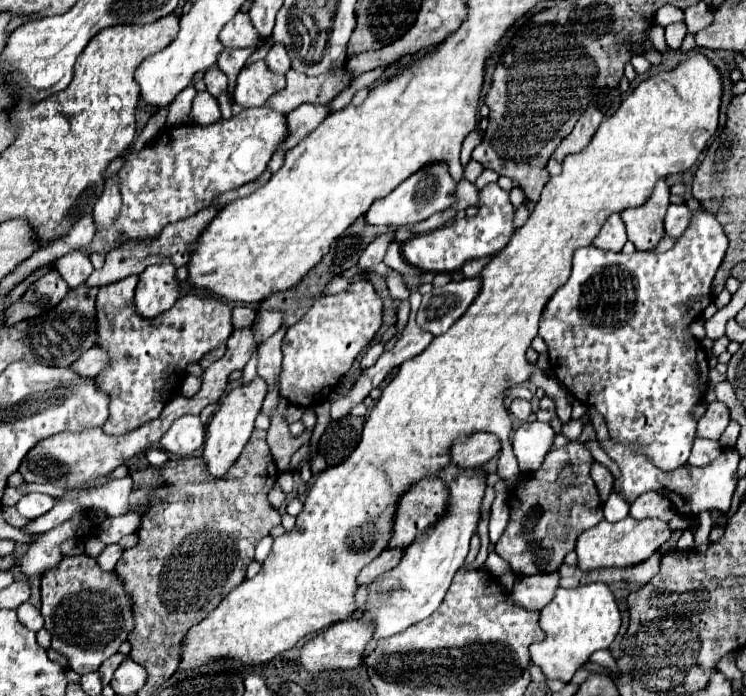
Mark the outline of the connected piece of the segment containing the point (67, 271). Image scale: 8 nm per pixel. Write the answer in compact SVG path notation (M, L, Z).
M72 251L72 253L64 255L64 257L60 257L54 263L54 269L64 277L64 281L70 287L78 287L90 277L94 267L92 267L90 259L82 251Z

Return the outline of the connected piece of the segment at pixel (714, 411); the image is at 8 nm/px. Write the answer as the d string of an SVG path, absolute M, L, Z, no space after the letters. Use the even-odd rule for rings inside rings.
M714 401L708 405L704 417L698 421L698 435L718 439L728 423L730 423L730 409L722 401Z

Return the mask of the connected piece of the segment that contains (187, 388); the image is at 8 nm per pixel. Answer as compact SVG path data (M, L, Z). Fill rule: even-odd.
M186 377L184 385L182 385L182 395L184 395L184 397L192 397L194 393L198 393L200 385L202 385L200 377Z

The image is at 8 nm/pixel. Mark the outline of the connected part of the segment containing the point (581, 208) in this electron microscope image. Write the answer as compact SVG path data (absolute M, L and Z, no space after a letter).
M698 51L672 71L660 71L632 89L624 97L620 109L600 123L594 139L580 153L564 159L562 173L550 177L544 185L540 201L530 211L528 221L514 231L510 243L482 269L482 287L468 311L446 333L434 337L424 353L400 365L398 373L382 389L382 397L370 411L356 451L340 465L322 471L304 501L304 509L296 517L294 529L274 539L272 551L262 563L260 573L230 591L230 595L226 595L206 619L188 631L180 669L196 667L208 659L220 657L240 659L244 665L266 663L278 653L292 649L304 635L346 621L350 613L356 611L356 575L364 565L376 559L390 541L398 497L426 473L434 473L450 463L448 449L454 439L474 431L494 433L501 441L497 466L499 477L508 479L519 473L510 442L512 422L504 409L502 393L512 385L528 381L534 369L548 369L546 361L532 365L526 359L526 349L538 333L544 305L570 277L574 251L594 241L608 215L642 205L650 197L658 179L684 173L694 165L708 139L718 129L722 89L724 83L720 71Z

